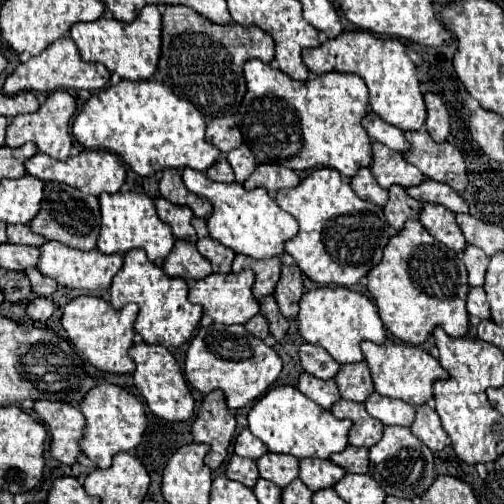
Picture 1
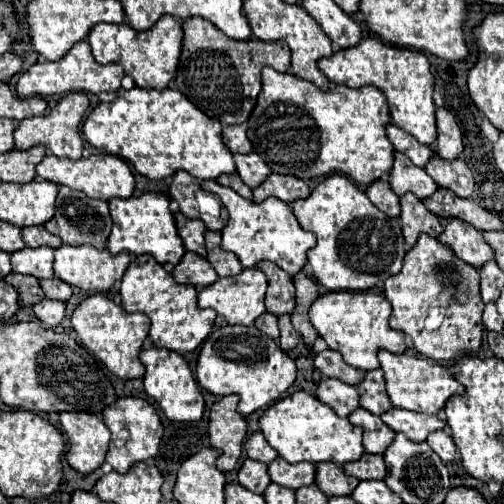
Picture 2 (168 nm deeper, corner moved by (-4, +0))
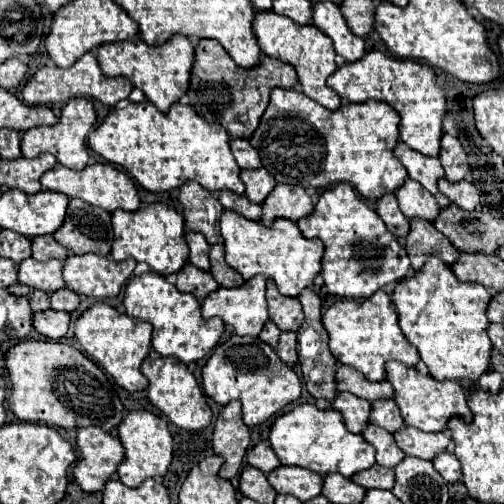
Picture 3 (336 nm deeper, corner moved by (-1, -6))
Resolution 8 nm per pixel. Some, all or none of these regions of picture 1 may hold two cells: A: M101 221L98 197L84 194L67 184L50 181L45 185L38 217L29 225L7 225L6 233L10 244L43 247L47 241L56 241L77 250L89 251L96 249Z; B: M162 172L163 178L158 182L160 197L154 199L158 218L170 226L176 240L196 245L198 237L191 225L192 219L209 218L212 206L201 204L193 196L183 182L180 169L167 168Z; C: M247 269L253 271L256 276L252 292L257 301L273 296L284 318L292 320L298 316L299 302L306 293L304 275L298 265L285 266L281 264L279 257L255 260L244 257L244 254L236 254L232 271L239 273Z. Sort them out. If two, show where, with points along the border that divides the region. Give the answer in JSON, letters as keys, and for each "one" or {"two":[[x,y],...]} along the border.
{"A":{"two":[[27,225],[38,233],[48,240]]},"B":{"two":[[160,197],[179,206],[186,205],[194,216]]},"C":{"two":[[284,265],[281,268],[280,278],[273,295]]}}

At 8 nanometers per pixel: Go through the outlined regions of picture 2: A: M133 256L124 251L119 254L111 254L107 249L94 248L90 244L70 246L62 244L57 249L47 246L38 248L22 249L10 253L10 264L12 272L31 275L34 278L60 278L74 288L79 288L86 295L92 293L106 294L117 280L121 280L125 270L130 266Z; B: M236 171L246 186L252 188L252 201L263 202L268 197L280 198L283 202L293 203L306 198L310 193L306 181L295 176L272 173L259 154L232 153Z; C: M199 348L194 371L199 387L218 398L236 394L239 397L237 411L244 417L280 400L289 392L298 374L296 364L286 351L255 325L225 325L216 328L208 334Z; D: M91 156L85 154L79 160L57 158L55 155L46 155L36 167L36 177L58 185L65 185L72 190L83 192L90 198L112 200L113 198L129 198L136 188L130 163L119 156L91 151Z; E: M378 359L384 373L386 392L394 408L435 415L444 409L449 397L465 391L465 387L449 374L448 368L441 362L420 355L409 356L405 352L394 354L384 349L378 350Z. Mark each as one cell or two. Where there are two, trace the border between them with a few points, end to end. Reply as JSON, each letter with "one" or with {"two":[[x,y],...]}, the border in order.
{"A":{"two":[[54,249],[52,269],[55,276]]},"B":{"two":[[272,173],[262,182],[252,189]]},"C":"one","D":"one","E":"one"}

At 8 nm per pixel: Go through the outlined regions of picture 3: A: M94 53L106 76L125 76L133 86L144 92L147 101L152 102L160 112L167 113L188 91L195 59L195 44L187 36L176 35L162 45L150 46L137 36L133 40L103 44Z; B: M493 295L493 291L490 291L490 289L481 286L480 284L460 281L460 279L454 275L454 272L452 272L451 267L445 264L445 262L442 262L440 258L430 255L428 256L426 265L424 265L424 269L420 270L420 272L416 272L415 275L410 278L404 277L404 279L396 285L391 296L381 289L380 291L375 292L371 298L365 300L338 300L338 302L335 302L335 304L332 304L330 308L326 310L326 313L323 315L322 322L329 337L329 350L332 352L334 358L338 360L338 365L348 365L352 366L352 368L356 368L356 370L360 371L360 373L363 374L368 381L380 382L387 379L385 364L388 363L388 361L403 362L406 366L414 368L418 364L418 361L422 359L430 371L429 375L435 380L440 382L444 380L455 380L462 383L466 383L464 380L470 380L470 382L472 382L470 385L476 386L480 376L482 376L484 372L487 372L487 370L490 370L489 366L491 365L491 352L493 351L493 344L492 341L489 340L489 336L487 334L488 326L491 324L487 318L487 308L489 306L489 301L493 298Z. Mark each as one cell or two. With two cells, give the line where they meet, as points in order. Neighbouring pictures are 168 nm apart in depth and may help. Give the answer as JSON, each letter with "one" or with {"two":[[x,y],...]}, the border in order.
{"A":"one","B":{"two":[[391,296],[390,299],[397,314],[399,328],[421,358]]}}

